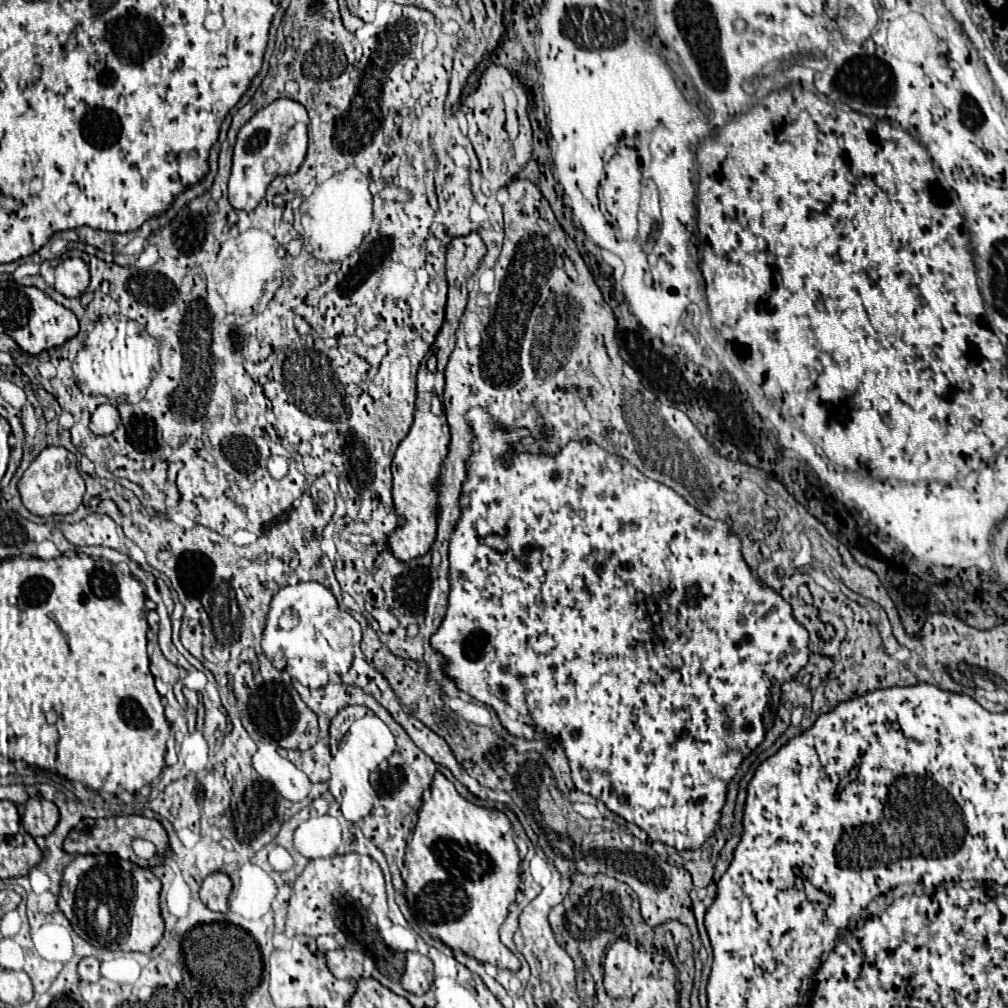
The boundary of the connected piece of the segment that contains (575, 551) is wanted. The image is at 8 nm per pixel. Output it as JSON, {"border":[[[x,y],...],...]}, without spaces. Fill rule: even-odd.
{"border":[[[470,409],[466,419],[476,433],[478,451],[474,451],[468,461],[468,481],[462,487],[460,497],[462,517],[450,537],[448,611],[440,629],[432,635],[432,647],[450,661],[446,673],[456,681],[458,689],[478,701],[484,697],[482,703],[490,705],[498,713],[502,725],[512,735],[540,739],[546,733],[548,737],[558,739],[570,761],[576,789],[604,801],[612,813],[636,823],[652,841],[662,841],[678,851],[698,849],[714,833],[720,809],[724,807],[728,781],[734,777],[742,759],[762,743],[768,727],[774,723],[770,697],[772,705],[776,705],[780,699],[780,683],[790,681],[806,665],[808,631],[792,617],[790,605],[778,593],[758,585],[754,573],[742,559],[740,539],[730,533],[730,521],[714,521],[698,513],[670,487],[648,479],[634,465],[610,455],[598,445],[570,441],[558,457],[514,453],[512,461],[506,465],[500,459],[508,451],[508,443],[528,436],[528,429],[522,428],[514,433],[498,431],[484,409]],[[488,537],[502,539],[506,551],[498,551],[498,547],[488,545]],[[638,593],[644,595],[642,603],[636,599]],[[654,623],[662,627],[662,637],[654,629]]]}

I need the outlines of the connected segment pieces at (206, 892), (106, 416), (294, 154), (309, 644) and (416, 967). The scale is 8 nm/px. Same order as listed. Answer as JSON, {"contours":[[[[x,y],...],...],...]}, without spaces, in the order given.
{"contours":[[[[212,873],[200,885],[200,899],[202,899],[202,903],[208,909],[226,913],[228,911],[226,901],[228,901],[230,889],[232,889],[232,881],[230,881],[228,875],[224,875],[224,873]]],[[[110,403],[100,405],[90,419],[90,429],[96,435],[112,435],[118,429],[118,425],[120,425],[120,413]]],[[[276,99],[268,107],[256,111],[256,115],[238,131],[234,145],[234,163],[232,175],[228,181],[228,199],[236,209],[252,211],[264,199],[266,187],[274,179],[274,175],[266,173],[264,165],[268,159],[278,163],[276,175],[296,173],[306,155],[306,127],[308,113],[306,109],[292,99]]],[[[298,583],[280,589],[270,603],[266,617],[266,629],[262,649],[276,669],[288,671],[292,679],[316,689],[330,681],[330,673],[346,673],[352,665],[352,627],[360,627],[358,621],[342,611],[334,595],[320,583]]],[[[406,953],[406,969],[404,975],[400,977],[400,985],[414,993],[414,995],[424,995],[430,985],[432,985],[432,961],[420,953]]]]}

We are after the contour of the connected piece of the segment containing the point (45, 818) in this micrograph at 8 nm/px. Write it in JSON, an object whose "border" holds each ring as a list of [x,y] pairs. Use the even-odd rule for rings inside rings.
{"border":[[[34,795],[24,803],[22,827],[32,837],[50,835],[54,831],[56,823],[58,823],[58,807],[52,801],[46,801],[44,797]]]}

